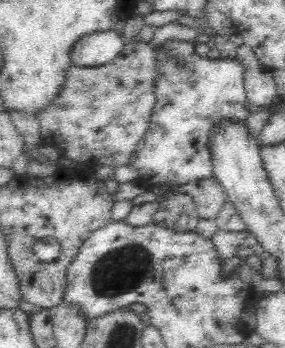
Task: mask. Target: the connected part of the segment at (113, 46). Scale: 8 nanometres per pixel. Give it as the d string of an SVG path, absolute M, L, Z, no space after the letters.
M115 30L86 34L74 43L69 56L74 65L94 67L112 61L123 50L125 39Z

